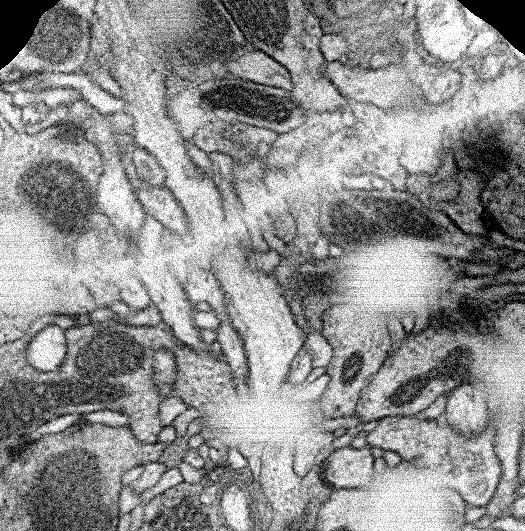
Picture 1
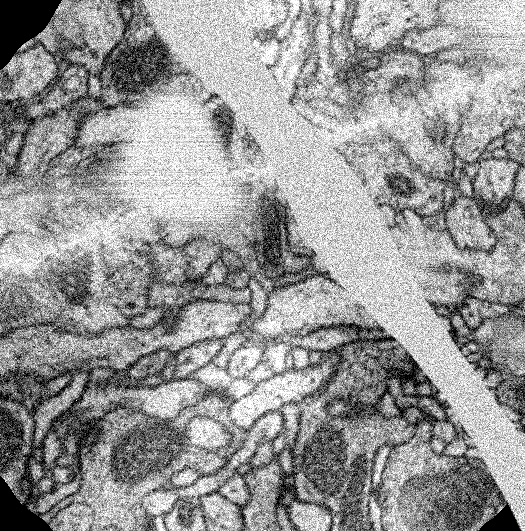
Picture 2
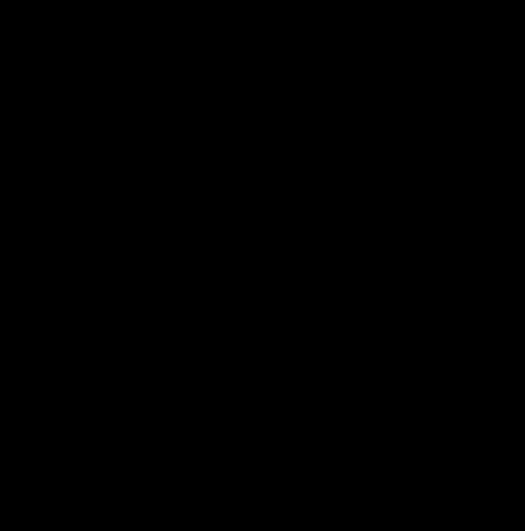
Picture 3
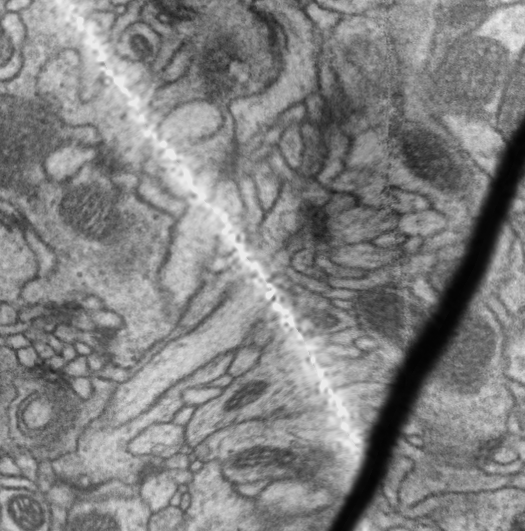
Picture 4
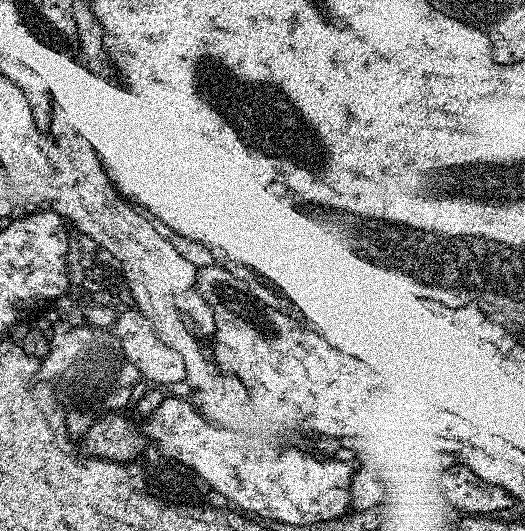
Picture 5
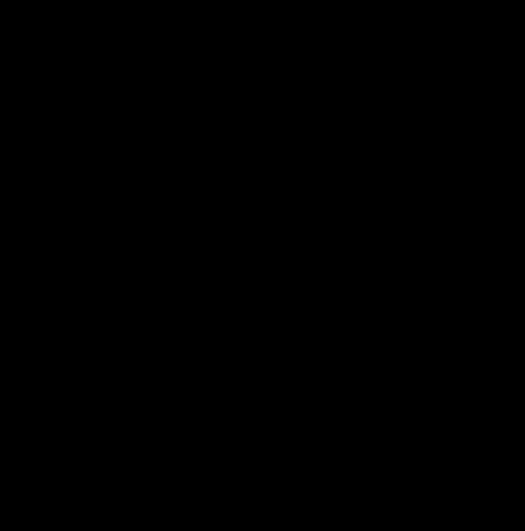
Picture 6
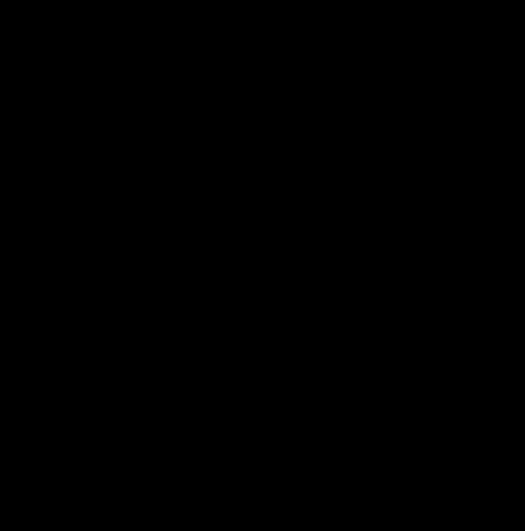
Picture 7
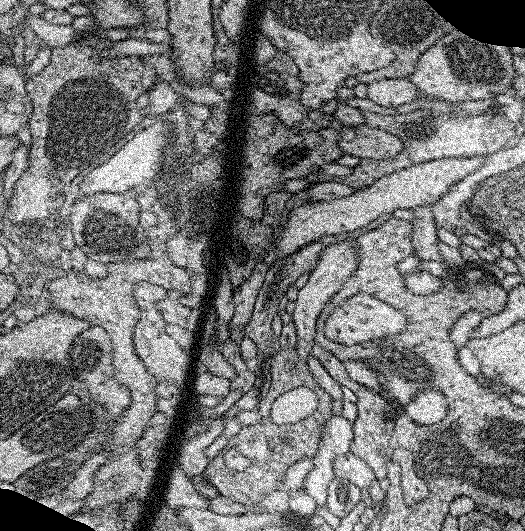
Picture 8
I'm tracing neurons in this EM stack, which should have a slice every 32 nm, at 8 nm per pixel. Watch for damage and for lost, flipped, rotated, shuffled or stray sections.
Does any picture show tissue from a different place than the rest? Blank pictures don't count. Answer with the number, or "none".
5

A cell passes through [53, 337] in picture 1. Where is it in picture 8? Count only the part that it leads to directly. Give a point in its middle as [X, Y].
[425, 408]

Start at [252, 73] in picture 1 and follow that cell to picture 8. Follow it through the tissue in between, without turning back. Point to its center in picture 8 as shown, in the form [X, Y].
[90, 353]

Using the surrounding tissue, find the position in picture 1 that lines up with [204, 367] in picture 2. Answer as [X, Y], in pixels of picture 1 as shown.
[157, 220]

